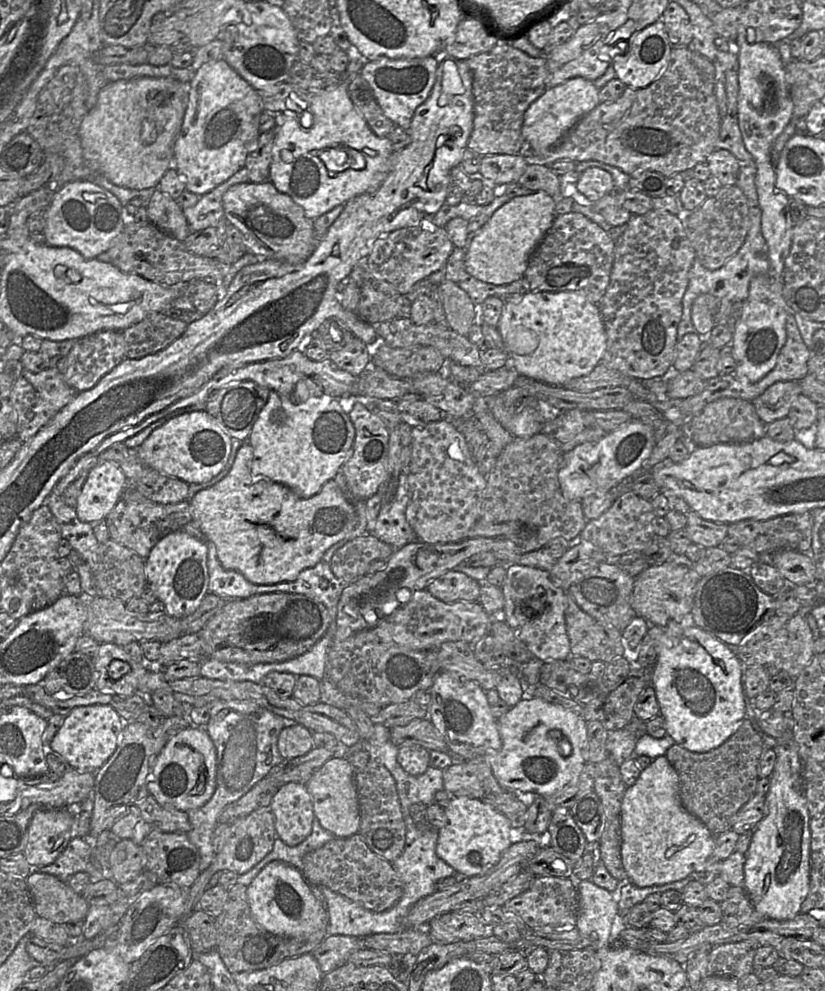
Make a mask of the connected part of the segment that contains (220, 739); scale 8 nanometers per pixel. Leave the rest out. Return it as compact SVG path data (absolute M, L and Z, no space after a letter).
M216 700L209 704L211 704L210 719L205 729L216 748L216 788L202 807L186 812L190 822L187 836L199 851L200 873L207 869L215 858L212 835L218 825L220 814L284 760L277 747L278 735L285 727L297 724L259 706L254 701Z

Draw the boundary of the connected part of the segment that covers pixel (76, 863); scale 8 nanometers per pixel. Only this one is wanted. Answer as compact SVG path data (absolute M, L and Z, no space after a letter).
M103 831L97 838L75 836L54 863L47 866L30 865L30 874L47 873L56 876L63 882L67 882L72 875L78 872L87 873L91 883L111 879L107 869L99 866L93 857L93 847L101 847L111 839L110 831Z

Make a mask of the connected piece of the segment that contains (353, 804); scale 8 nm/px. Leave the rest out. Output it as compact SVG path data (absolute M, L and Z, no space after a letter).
M346 757L327 760L306 784L311 796L313 812L320 825L335 838L348 838L358 833L360 813L352 767Z

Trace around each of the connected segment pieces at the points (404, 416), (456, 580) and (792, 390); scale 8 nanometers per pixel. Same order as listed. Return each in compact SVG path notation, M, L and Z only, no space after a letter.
M415 393L405 394L402 398L396 400L396 404L402 422L412 428L442 420L445 417L441 410Z
M449 570L427 584L426 590L445 603L475 602L480 594L480 583L466 574Z
M779 381L751 402L759 418L770 424L787 417L793 402L801 393L799 381Z

